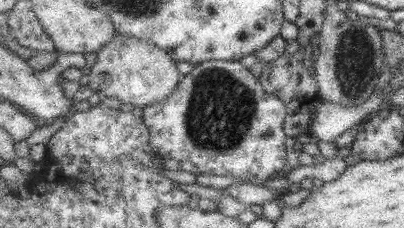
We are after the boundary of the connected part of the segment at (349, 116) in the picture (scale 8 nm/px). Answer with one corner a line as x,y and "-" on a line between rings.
386,86
381,93
376,92
366,103
346,107
337,103
324,103
318,110
310,130
306,136
308,140
313,142
320,141
336,141
344,131
352,129
354,125
360,123
360,119
372,111
376,111
376,107
384,101
386,95

